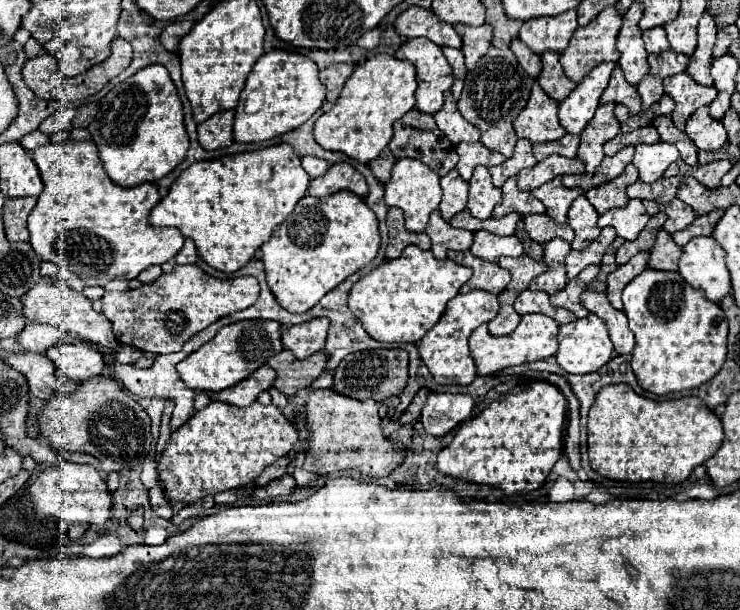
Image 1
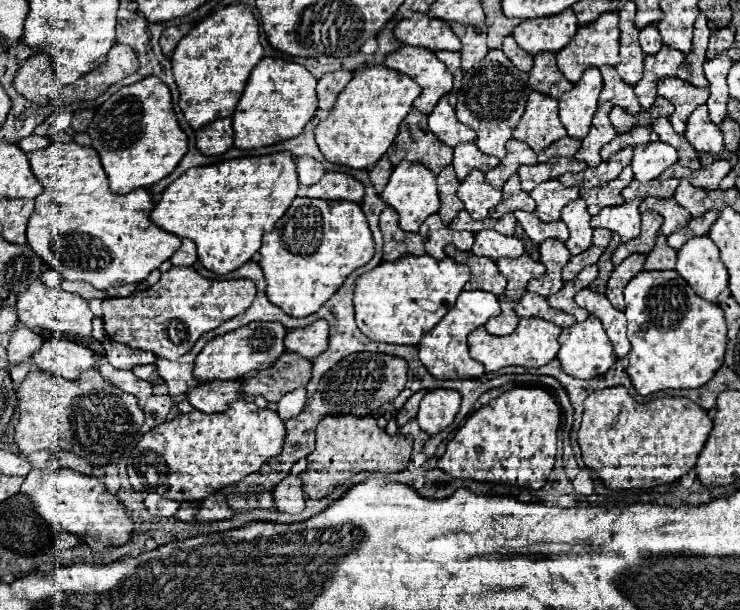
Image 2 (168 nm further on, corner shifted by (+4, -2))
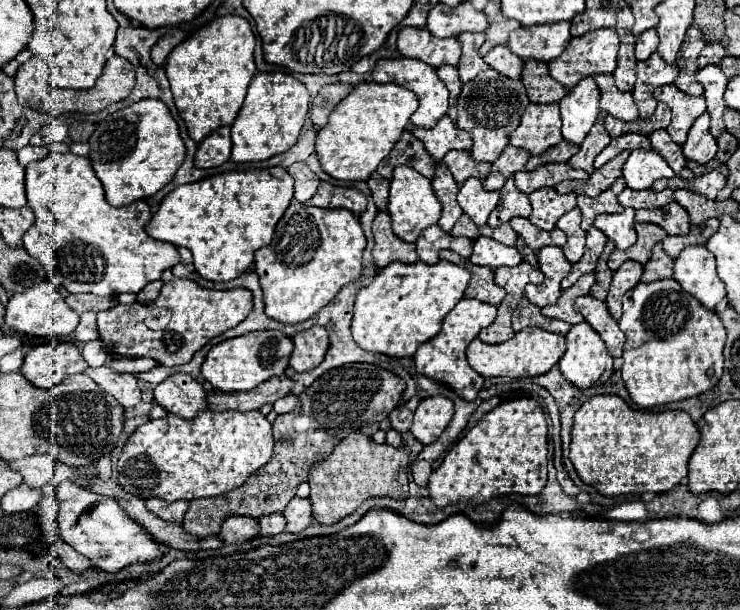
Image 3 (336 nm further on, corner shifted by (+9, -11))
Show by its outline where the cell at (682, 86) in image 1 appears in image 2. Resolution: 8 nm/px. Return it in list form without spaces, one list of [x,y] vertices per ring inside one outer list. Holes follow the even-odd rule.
[[[677,76],[661,78],[657,92],[659,92],[659,96],[665,96],[675,106],[675,112],[669,116],[669,120],[671,120],[671,126],[677,134],[685,132],[685,122],[687,122],[689,114],[697,106],[705,104],[709,98],[707,88],[695,88]]]

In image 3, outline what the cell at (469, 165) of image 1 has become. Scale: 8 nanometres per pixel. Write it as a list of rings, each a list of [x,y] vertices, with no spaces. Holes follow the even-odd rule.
[[[450,151],[444,161],[450,169],[450,173],[454,175],[456,183],[464,183],[470,177],[478,177],[478,179],[486,179],[486,175],[490,173],[490,163],[478,163],[472,159],[470,151]]]

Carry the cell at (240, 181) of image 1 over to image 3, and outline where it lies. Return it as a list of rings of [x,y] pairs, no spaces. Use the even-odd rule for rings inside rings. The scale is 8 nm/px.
[[[284,167],[214,175],[168,193],[146,231],[152,239],[188,247],[194,253],[196,271],[204,279],[230,281],[252,265],[256,249],[272,241],[274,227],[288,209],[292,193],[294,179]]]

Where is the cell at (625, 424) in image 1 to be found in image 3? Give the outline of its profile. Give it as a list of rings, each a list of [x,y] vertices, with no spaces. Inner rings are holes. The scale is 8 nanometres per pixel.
[[[594,395],[574,415],[570,461],[578,477],[592,485],[600,495],[640,495],[640,493],[666,493],[680,485],[688,471],[688,459],[700,441],[698,427],[684,411],[640,411],[632,409],[618,395]]]

